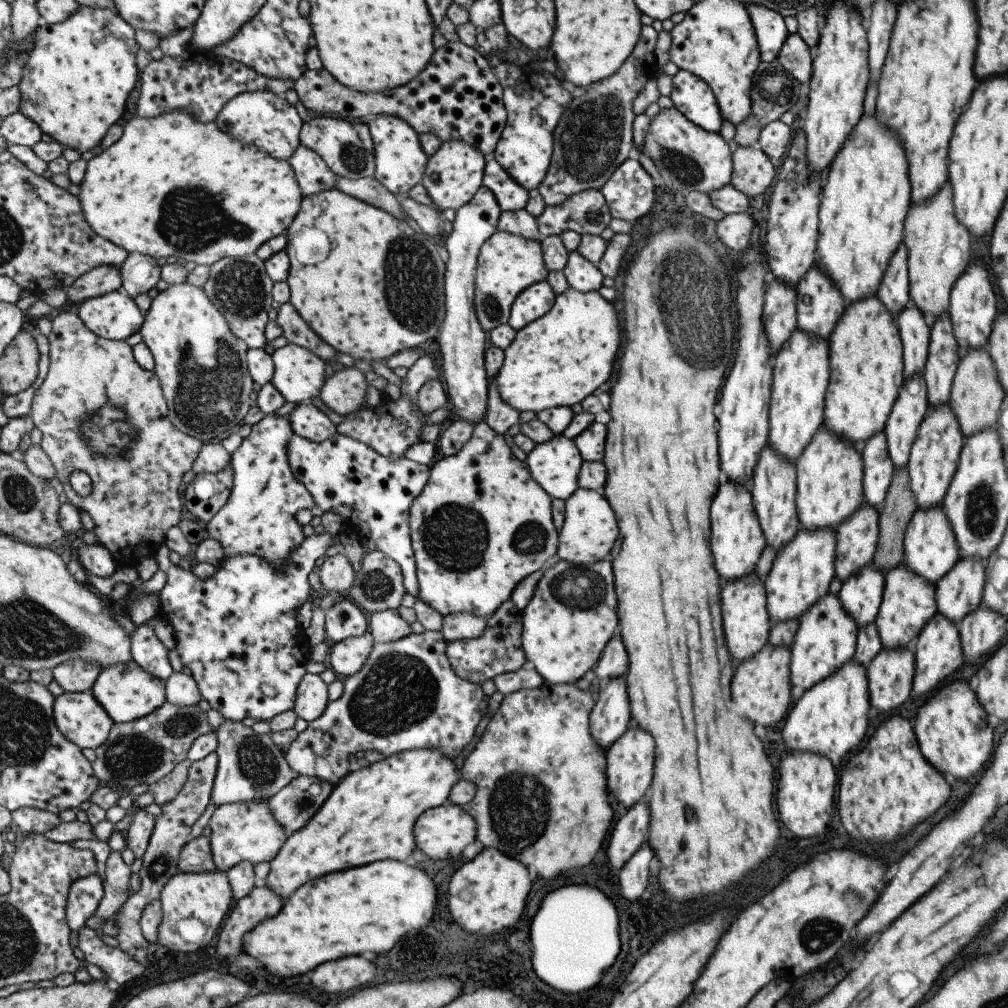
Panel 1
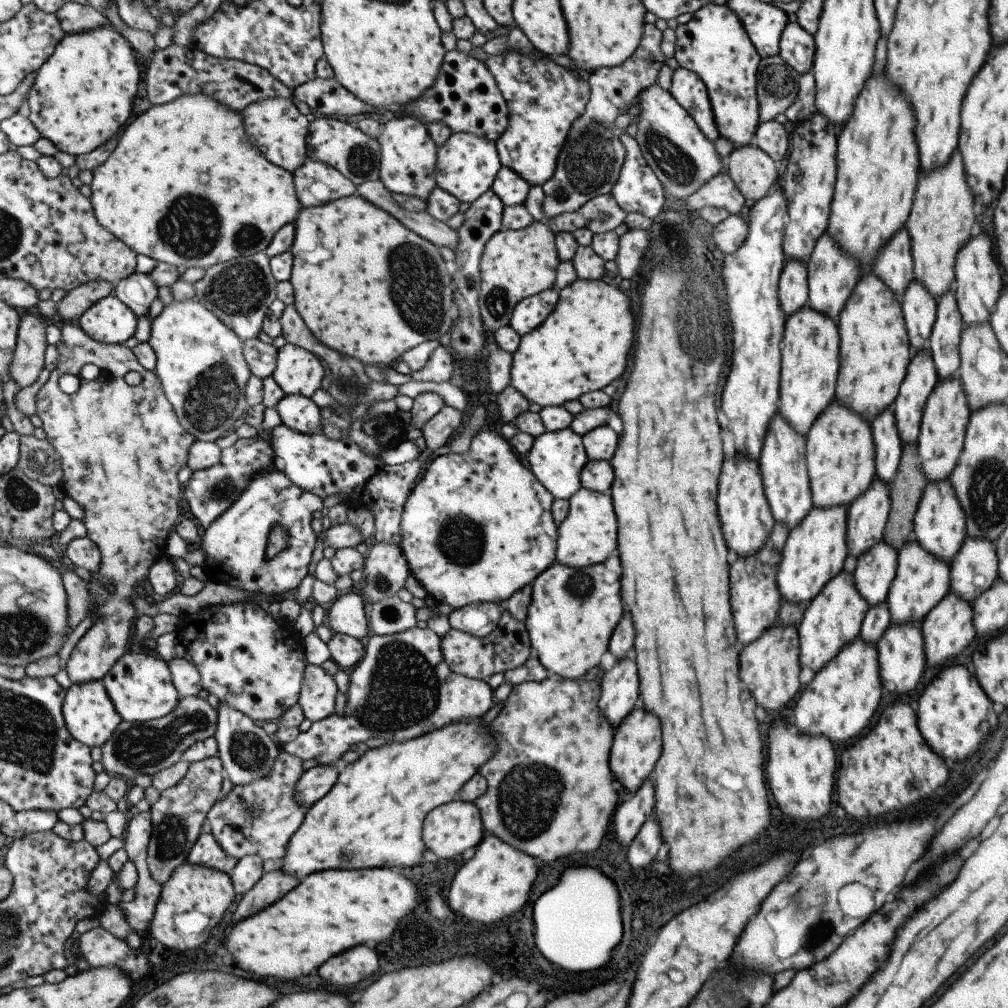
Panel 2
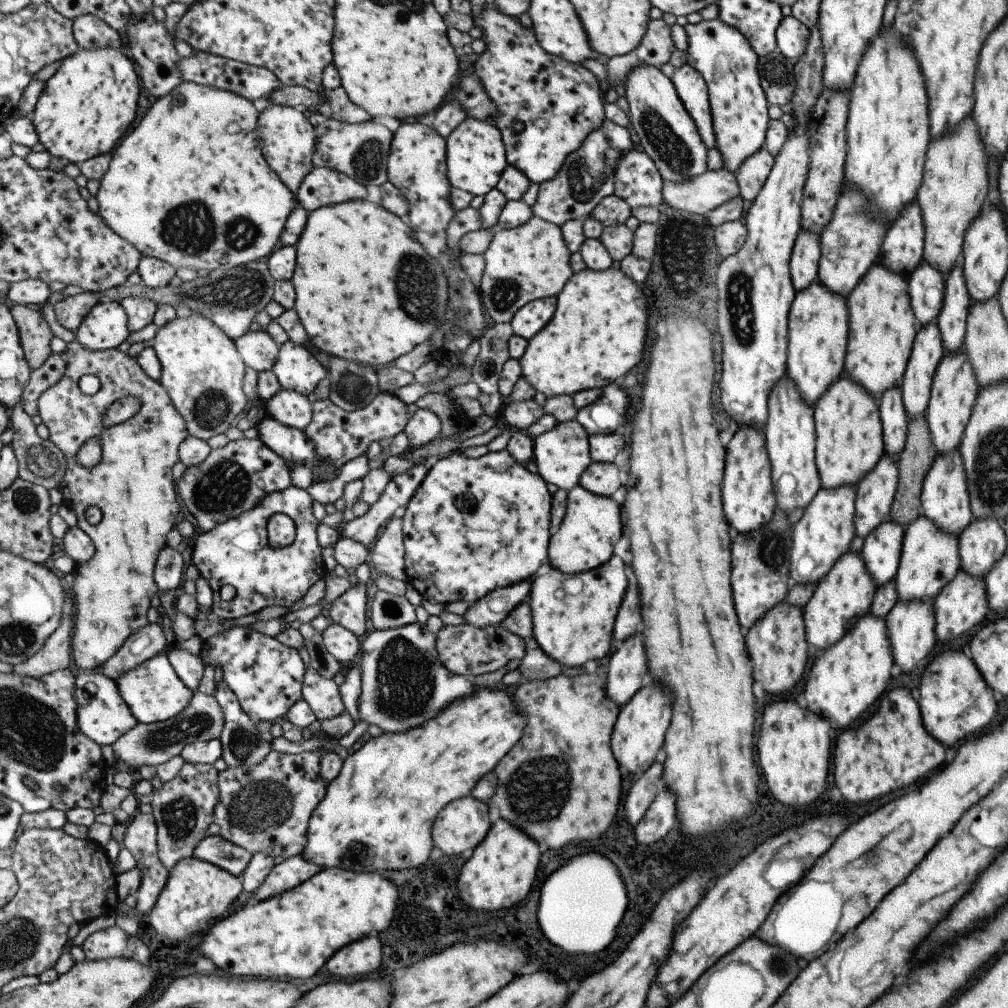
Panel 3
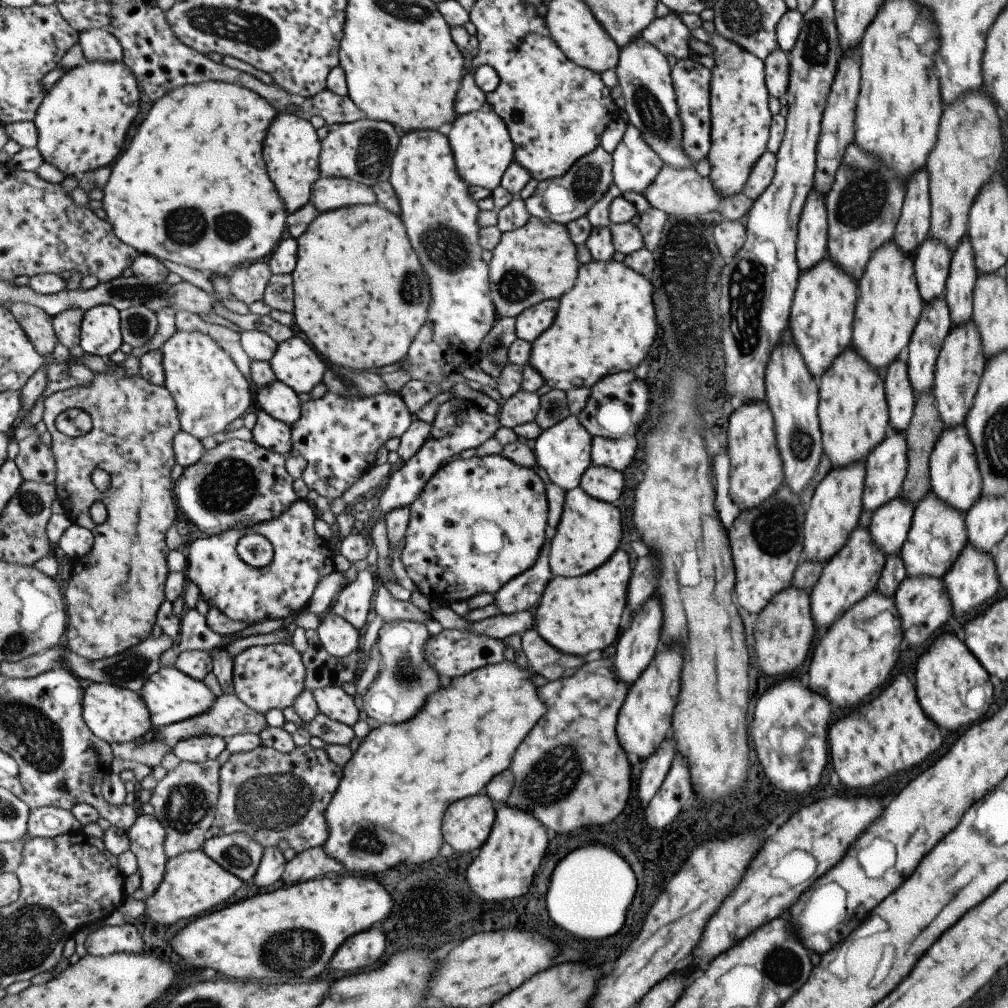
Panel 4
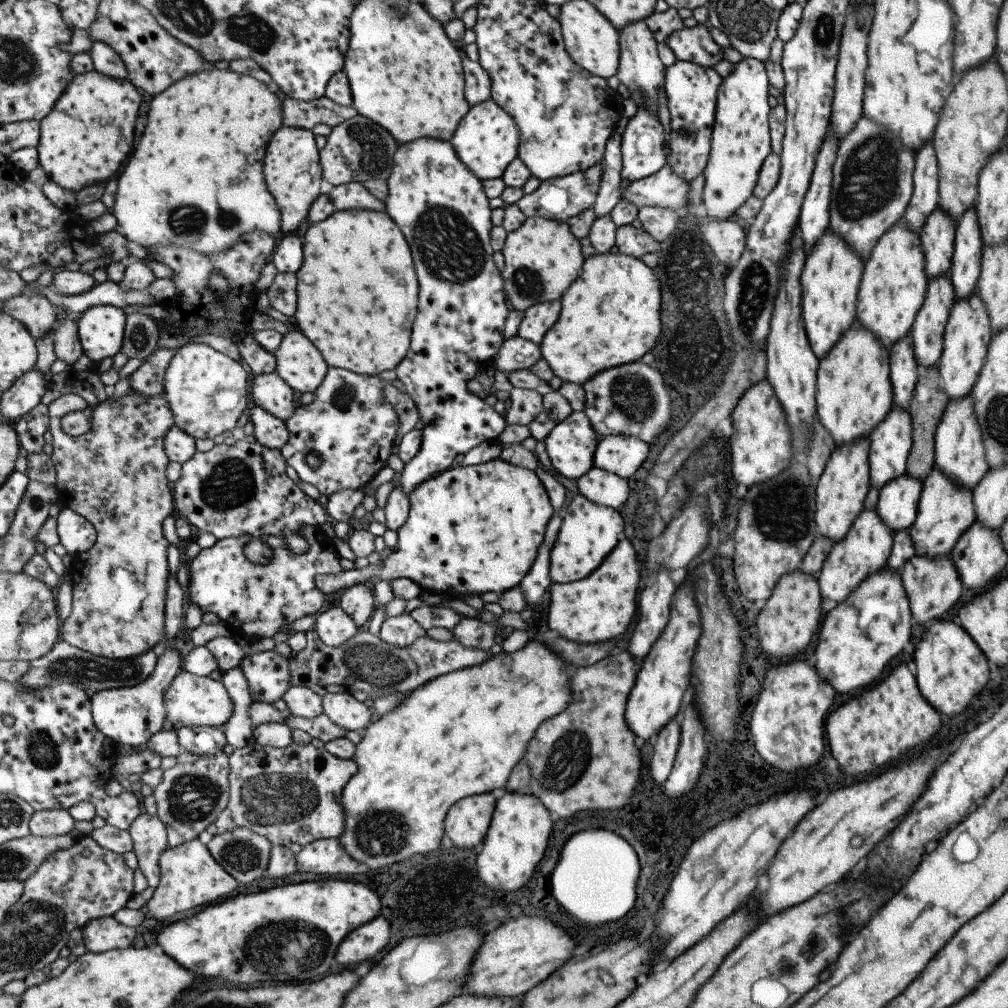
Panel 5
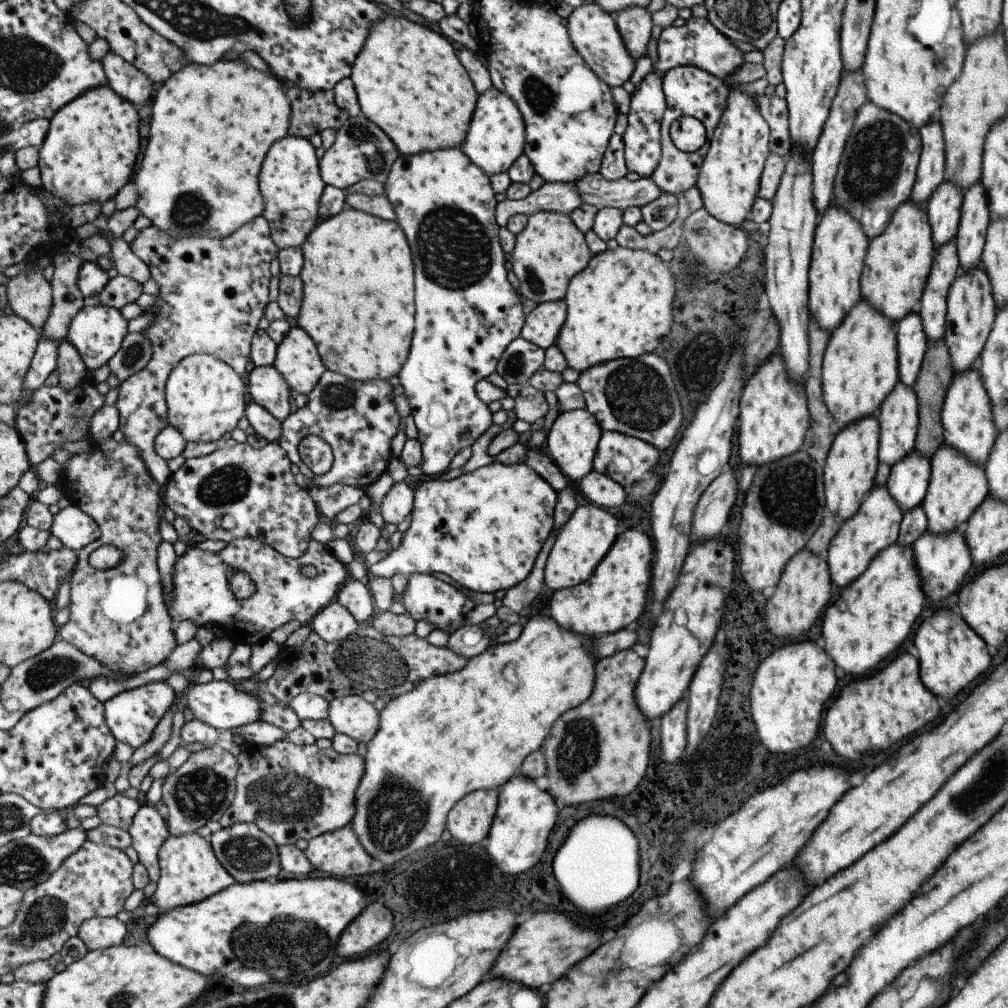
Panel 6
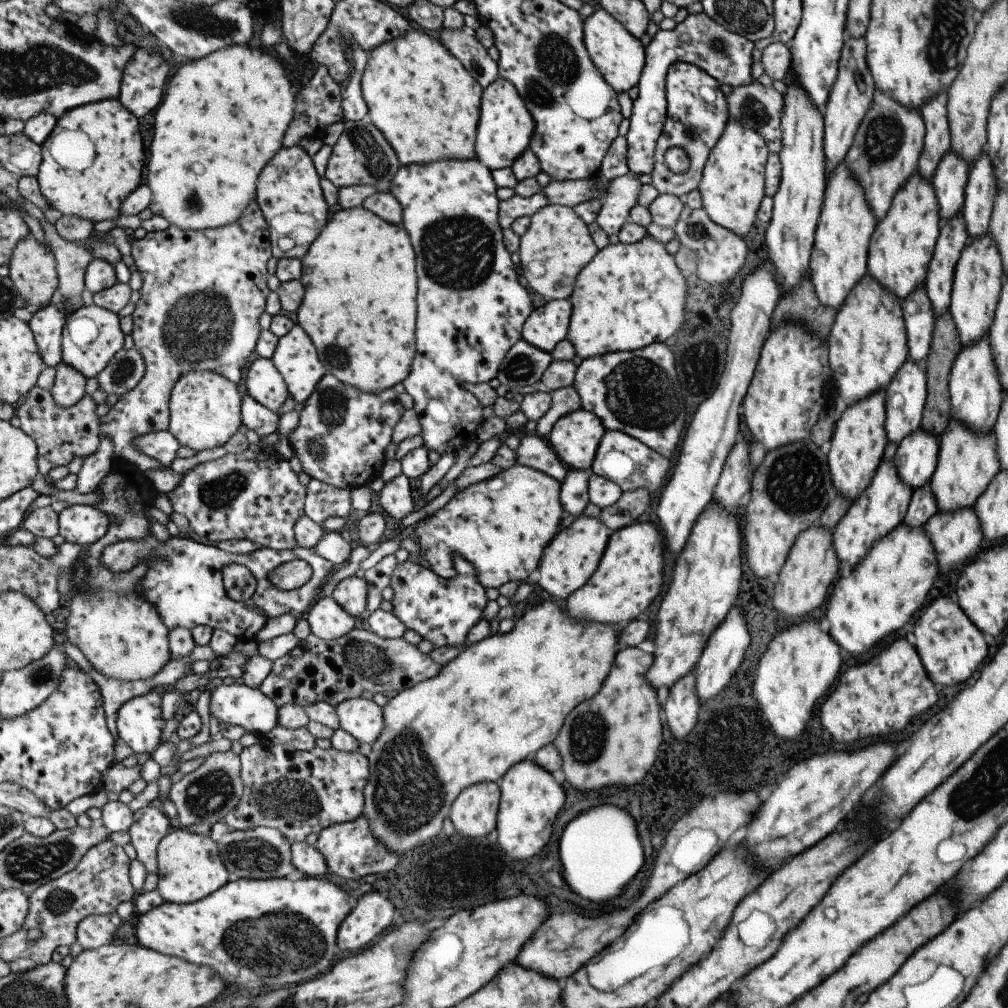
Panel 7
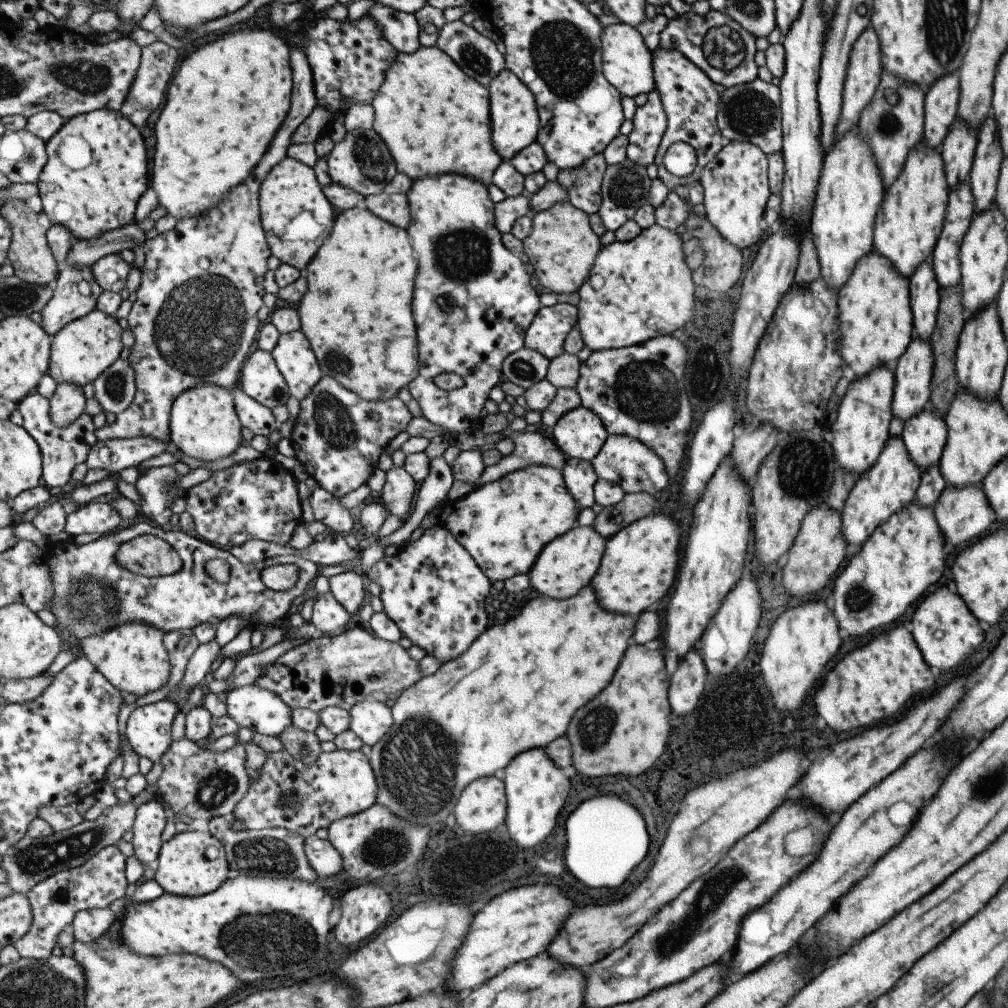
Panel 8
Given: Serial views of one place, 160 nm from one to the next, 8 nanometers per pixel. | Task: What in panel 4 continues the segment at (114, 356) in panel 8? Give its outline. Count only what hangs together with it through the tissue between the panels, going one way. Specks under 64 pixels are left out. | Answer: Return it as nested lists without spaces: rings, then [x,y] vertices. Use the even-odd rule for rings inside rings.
[[[115,305],[89,309],[82,322],[81,348],[96,357],[108,357],[123,346],[122,316]]]

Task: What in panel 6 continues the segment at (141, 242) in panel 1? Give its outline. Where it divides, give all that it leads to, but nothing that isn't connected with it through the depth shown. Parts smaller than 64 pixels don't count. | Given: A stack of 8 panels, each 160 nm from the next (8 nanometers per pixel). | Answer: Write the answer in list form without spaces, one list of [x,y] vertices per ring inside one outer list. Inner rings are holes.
[[[235,56],[223,58],[219,64],[212,64],[211,66],[189,63],[162,84],[162,87],[153,98],[152,112],[149,146],[146,146],[147,152],[144,152],[140,168],[133,178],[140,192],[136,206],[143,216],[150,218],[153,225],[160,228],[163,232],[177,237],[178,240],[186,236],[195,235],[225,238],[226,236],[233,235],[234,232],[237,232],[244,224],[250,223],[253,219],[263,216],[263,211],[266,210],[266,200],[262,195],[261,182],[259,182],[262,164],[265,162],[266,156],[269,154],[275,142],[279,142],[288,135],[293,112],[288,92],[285,92],[285,88],[283,88],[283,81],[275,73],[247,66],[245,62],[239,62],[239,58],[237,58],[237,62],[235,62]]]

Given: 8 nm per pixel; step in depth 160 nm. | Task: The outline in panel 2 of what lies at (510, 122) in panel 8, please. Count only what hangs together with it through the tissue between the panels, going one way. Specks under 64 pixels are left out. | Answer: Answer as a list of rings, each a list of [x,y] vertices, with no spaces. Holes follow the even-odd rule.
[[[454,132],[438,150],[436,177],[439,187],[451,192],[462,202],[474,203],[491,190],[503,167],[498,144],[494,140],[470,132]]]

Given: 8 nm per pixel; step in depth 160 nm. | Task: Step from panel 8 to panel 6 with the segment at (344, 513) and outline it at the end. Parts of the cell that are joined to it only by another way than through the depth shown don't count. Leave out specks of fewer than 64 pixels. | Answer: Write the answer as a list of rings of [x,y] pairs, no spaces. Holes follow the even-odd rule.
[[[307,483],[311,496],[318,504],[319,512],[326,520],[335,518],[339,512],[343,512],[345,508],[349,508],[353,504],[359,504],[365,496],[364,489],[351,485],[335,483],[331,487],[322,487],[317,483]]]

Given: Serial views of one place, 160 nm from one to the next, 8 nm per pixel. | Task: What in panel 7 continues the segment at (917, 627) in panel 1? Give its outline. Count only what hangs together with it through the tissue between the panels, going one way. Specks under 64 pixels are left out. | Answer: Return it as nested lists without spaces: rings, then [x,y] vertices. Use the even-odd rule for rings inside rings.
[[[949,418],[945,430],[938,436],[938,445],[936,467],[928,480],[938,511],[950,513],[973,506],[976,498],[1000,470],[992,432],[976,433]]]

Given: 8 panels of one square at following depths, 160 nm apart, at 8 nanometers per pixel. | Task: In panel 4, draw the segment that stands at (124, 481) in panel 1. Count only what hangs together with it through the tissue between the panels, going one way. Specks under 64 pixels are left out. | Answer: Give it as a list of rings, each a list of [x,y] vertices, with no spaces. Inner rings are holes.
[[[110,363],[110,368],[105,372],[105,373],[97,373],[95,380],[93,381],[93,384],[91,386],[86,386],[86,387],[76,387],[75,389],[67,389],[66,391],[59,391],[58,393],[52,394],[49,398],[46,398],[43,400],[45,407],[44,410],[44,424],[47,426],[47,430],[50,433],[50,436],[52,437],[52,449],[53,452],[55,453],[56,456],[56,488],[58,489],[58,496],[61,499],[61,505],[65,509],[65,513],[67,514],[68,518],[72,522],[78,522],[80,525],[83,525],[84,527],[87,527],[88,529],[91,529],[94,532],[96,541],[94,544],[93,550],[90,552],[89,555],[85,555],[83,558],[78,558],[77,560],[72,561],[72,568],[71,568],[71,577],[69,578],[67,582],[67,587],[65,588],[65,600],[66,600],[66,611],[68,612],[68,620],[69,620],[69,626],[66,632],[66,636],[64,639],[64,643],[66,645],[67,649],[70,649],[73,652],[79,653],[81,656],[87,657],[88,659],[91,660],[99,660],[99,659],[106,659],[112,656],[117,656],[118,654],[125,653],[129,650],[131,650],[134,646],[137,646],[138,644],[141,644],[143,641],[146,641],[149,637],[151,637],[151,632],[153,632],[153,626],[155,626],[155,622],[157,622],[157,612],[159,612],[159,609],[161,608],[161,604],[163,604],[166,600],[166,582],[167,579],[170,576],[170,564],[168,561],[170,551],[169,548],[167,548],[167,542],[165,542],[165,534],[167,534],[167,530],[171,528],[171,526],[176,524],[177,520],[177,514],[179,514],[179,510],[177,510],[177,504],[175,504],[175,494],[173,494],[173,478],[171,478],[171,468],[175,466],[176,462],[176,454],[174,451],[174,440],[177,438],[177,434],[179,431],[182,430],[182,421],[181,421],[181,416],[180,412],[178,411],[178,405],[175,402],[174,396],[172,395],[172,392],[165,386],[161,385],[156,385],[151,382],[149,382],[147,379],[141,377],[140,375],[137,375],[136,377],[128,377],[126,375],[126,370],[124,369],[124,366],[121,366],[121,364],[115,364],[115,366],[111,366]],[[72,408],[80,408],[83,410],[86,410],[93,419],[94,422],[94,427],[92,428],[91,432],[88,432],[85,434],[85,436],[82,437],[75,437],[71,438],[70,436],[67,436],[66,434],[63,434],[56,425],[56,420],[57,417],[62,413],[65,412],[66,410],[72,409]],[[97,468],[100,468],[101,470],[106,471],[109,476],[110,476],[110,487],[104,491],[104,492],[99,492],[97,488],[95,488],[95,484],[93,484],[93,480],[91,480],[91,476],[93,476],[93,470],[97,470]],[[97,500],[101,500],[103,504],[105,504],[107,508],[107,519],[104,523],[100,524],[95,524],[93,520],[91,519],[91,508],[89,507],[91,503],[97,502]]]

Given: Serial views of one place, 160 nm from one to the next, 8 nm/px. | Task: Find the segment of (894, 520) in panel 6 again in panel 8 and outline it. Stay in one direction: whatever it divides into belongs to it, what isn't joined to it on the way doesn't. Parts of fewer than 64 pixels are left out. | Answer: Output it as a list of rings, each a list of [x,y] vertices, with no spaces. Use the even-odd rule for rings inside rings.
[[[889,435],[877,460],[858,476],[840,510],[841,532],[846,542],[863,544],[878,524],[914,501],[921,472],[909,458],[900,436]]]

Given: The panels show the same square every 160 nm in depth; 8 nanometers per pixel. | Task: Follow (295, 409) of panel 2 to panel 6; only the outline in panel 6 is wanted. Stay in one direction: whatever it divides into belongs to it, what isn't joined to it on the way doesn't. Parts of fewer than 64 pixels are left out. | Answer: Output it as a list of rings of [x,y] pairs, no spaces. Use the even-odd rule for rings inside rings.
[[[273,365],[255,367],[250,372],[250,393],[253,401],[263,405],[281,422],[287,420],[293,412],[291,406],[291,388],[286,377]]]

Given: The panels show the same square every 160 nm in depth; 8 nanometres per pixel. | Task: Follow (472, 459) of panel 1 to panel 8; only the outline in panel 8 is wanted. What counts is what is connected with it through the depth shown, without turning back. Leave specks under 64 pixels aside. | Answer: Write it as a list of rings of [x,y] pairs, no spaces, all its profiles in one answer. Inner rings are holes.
[[[533,465],[512,472],[495,482],[479,485],[463,498],[447,501],[439,512],[438,522],[458,537],[459,542],[474,556],[491,582],[505,582],[517,574],[533,570],[539,555],[547,546],[577,526],[580,511],[579,501],[571,494],[563,470]]]

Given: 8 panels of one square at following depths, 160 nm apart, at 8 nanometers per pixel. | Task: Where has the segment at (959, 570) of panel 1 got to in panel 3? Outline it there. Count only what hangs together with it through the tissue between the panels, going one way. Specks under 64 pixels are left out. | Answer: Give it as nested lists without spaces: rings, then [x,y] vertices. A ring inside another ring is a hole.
[[[973,518],[958,534],[960,569],[983,579],[1006,548],[1004,530],[996,518]]]

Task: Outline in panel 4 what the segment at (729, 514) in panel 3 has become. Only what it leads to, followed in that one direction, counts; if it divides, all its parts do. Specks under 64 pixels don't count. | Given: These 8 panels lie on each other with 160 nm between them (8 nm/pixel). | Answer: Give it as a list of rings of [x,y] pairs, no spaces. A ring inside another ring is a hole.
[[[765,400],[735,404],[728,417],[729,496],[743,508],[765,502],[784,482],[782,460],[776,446],[773,417]]]

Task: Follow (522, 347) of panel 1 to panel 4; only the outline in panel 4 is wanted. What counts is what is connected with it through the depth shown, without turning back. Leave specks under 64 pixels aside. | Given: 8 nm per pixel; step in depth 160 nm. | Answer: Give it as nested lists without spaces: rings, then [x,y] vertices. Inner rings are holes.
[[[613,259],[591,261],[582,265],[578,271],[578,282],[560,299],[558,318],[553,326],[547,329],[532,346],[531,363],[545,377],[551,389],[565,392],[577,387],[591,389],[601,379],[613,372],[633,370],[649,352],[655,340],[655,314],[651,302],[651,284],[643,275],[633,272],[623,261]]]

